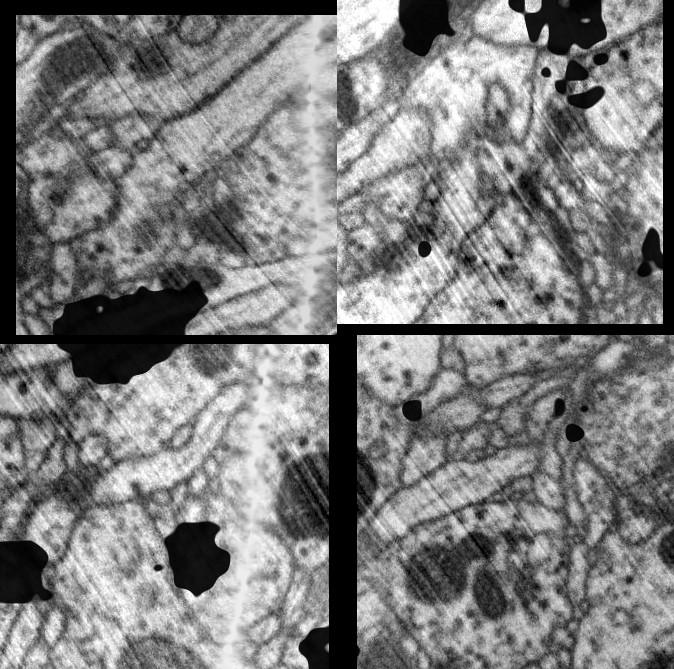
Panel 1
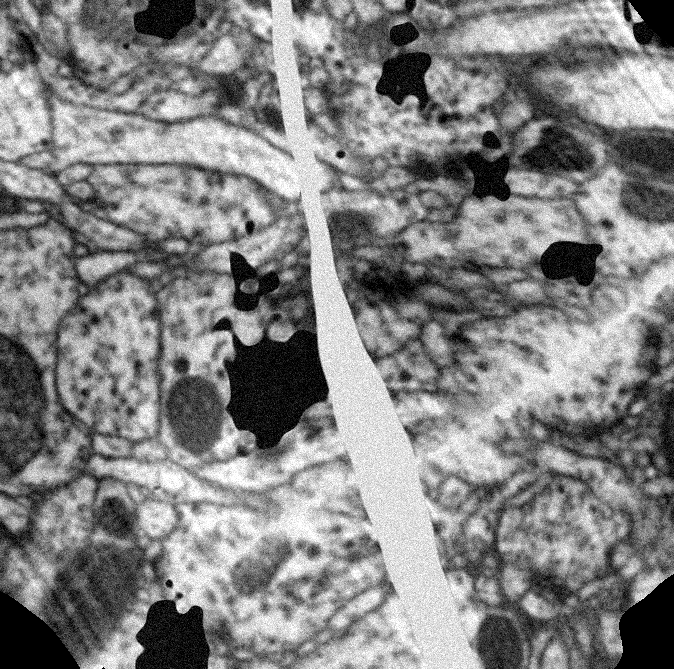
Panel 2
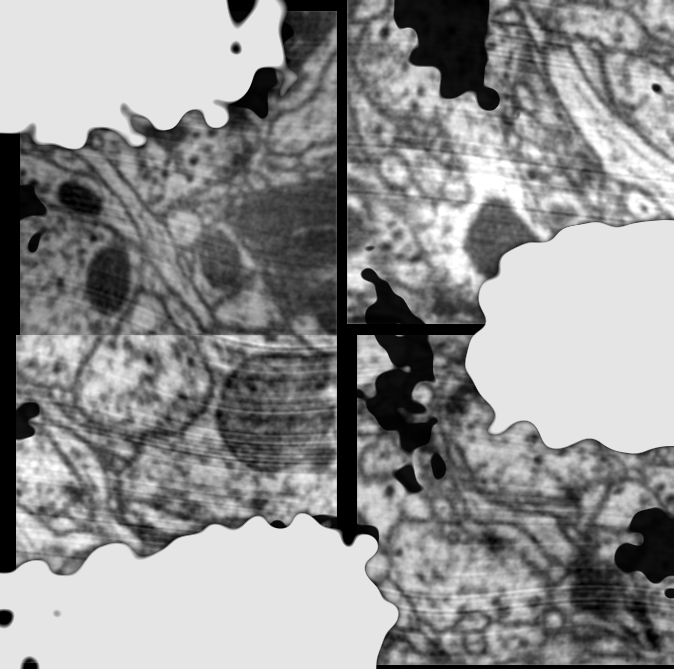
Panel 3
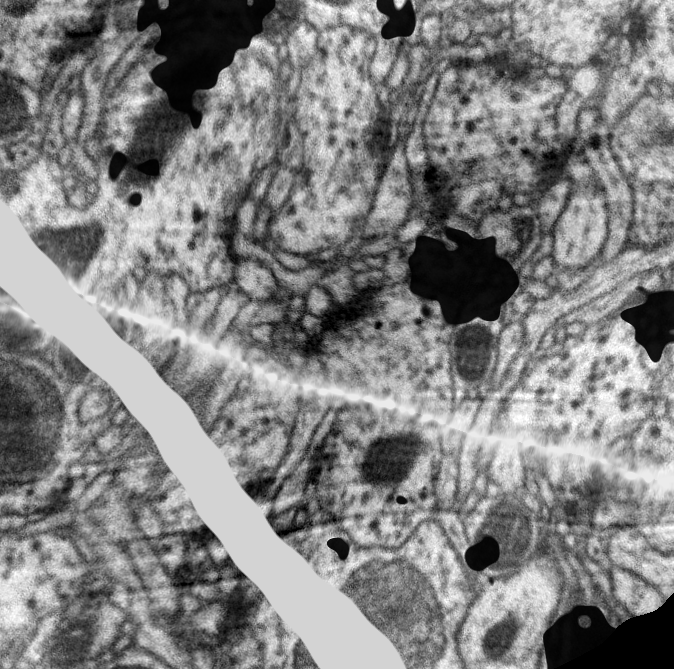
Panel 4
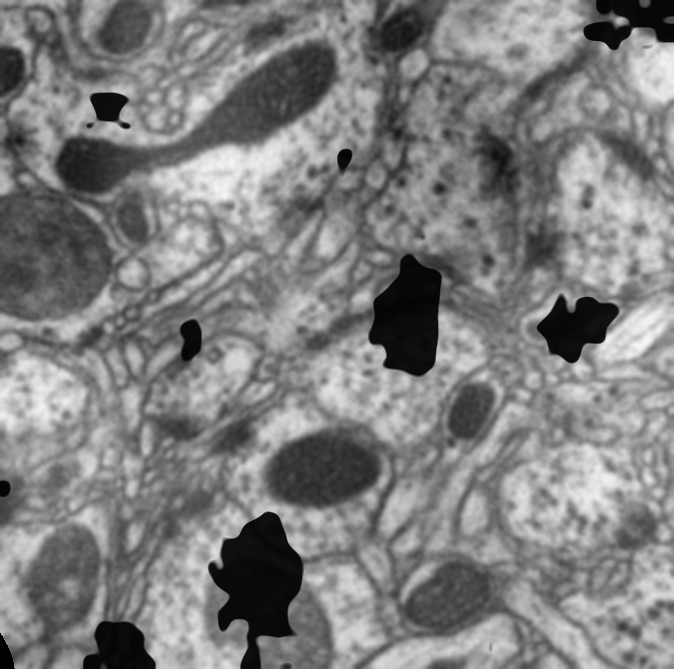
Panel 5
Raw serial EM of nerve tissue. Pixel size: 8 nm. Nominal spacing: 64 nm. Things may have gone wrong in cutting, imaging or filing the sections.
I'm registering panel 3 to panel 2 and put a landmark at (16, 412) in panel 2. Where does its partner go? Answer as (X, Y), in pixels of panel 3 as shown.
(258, 404)

